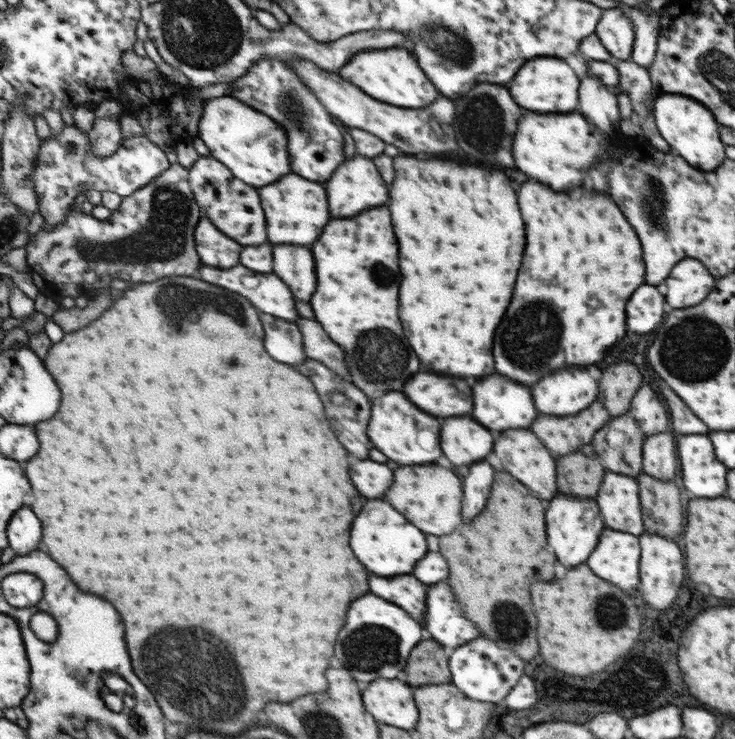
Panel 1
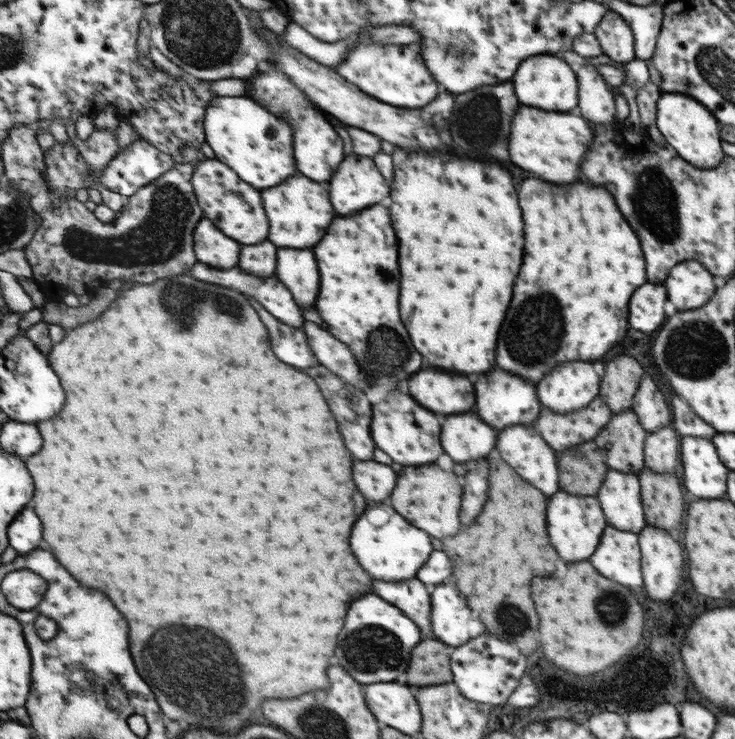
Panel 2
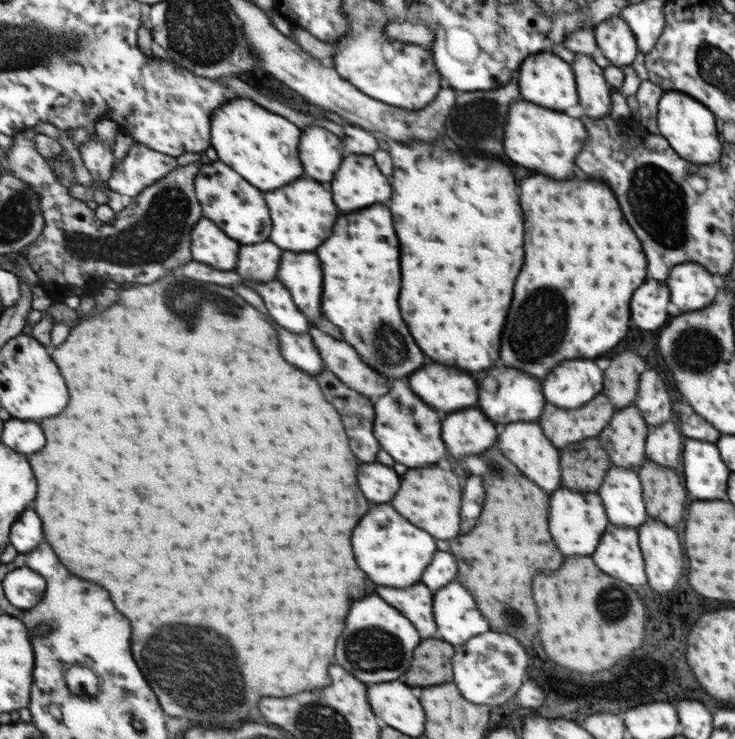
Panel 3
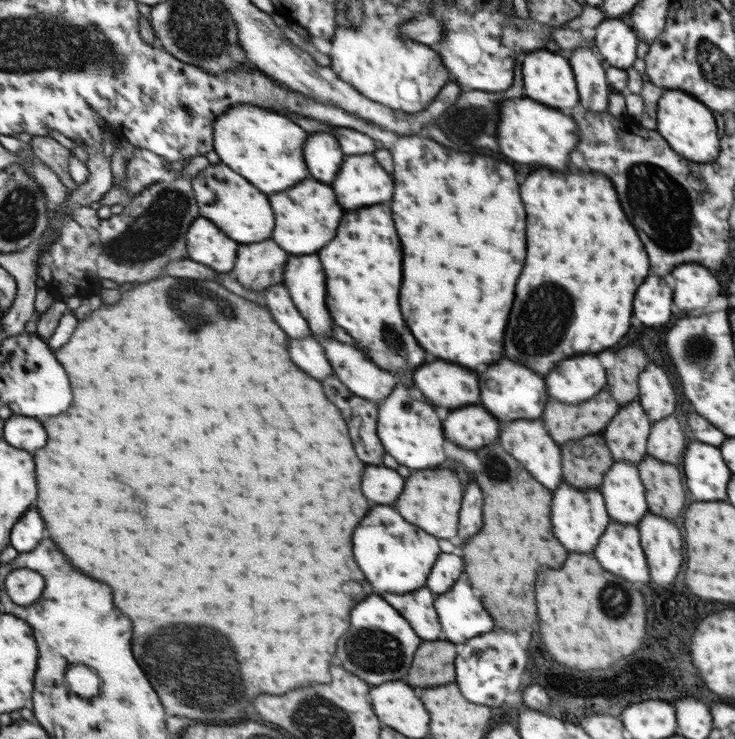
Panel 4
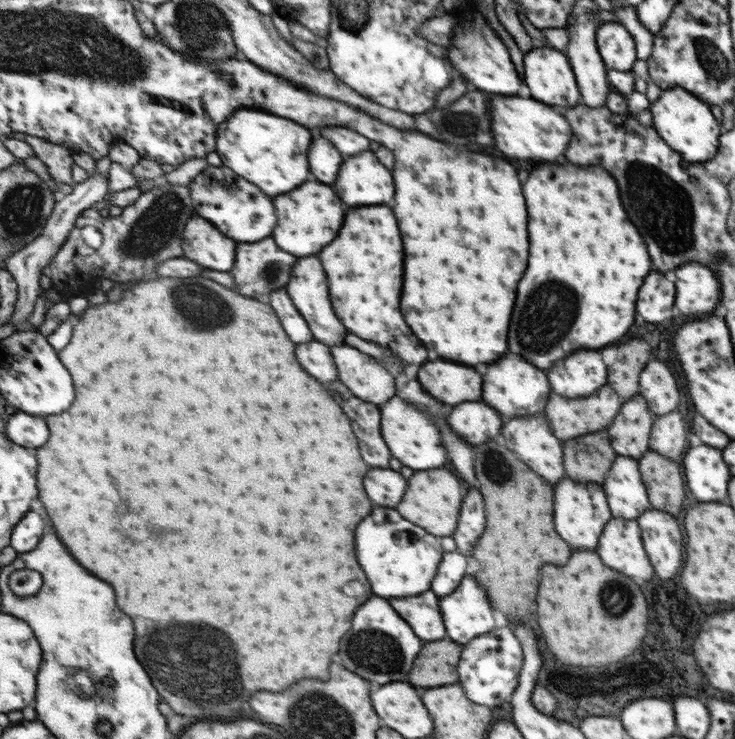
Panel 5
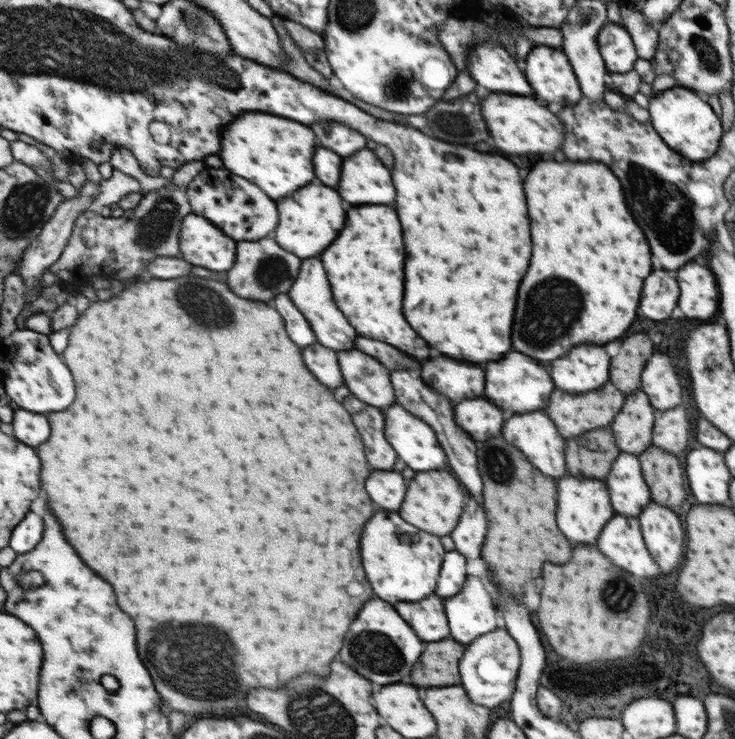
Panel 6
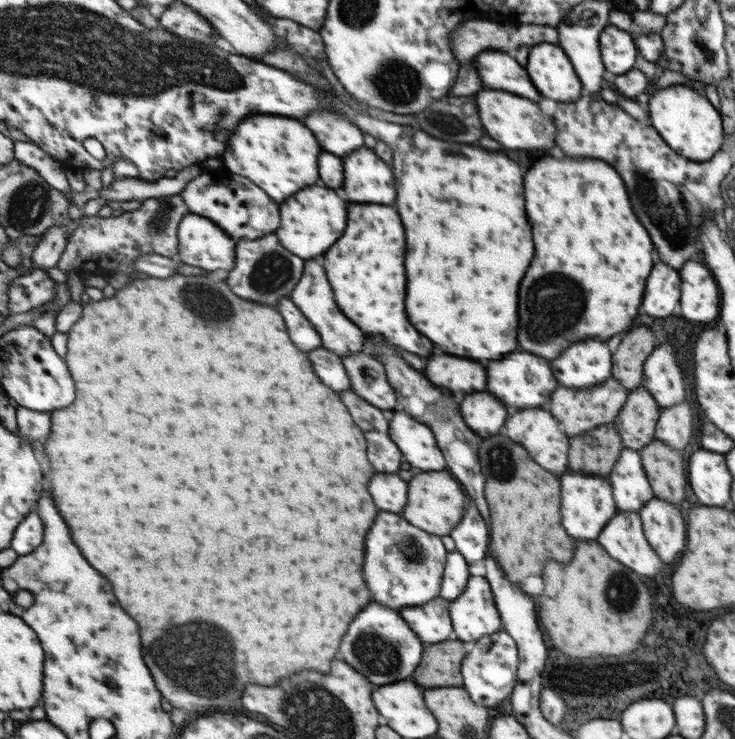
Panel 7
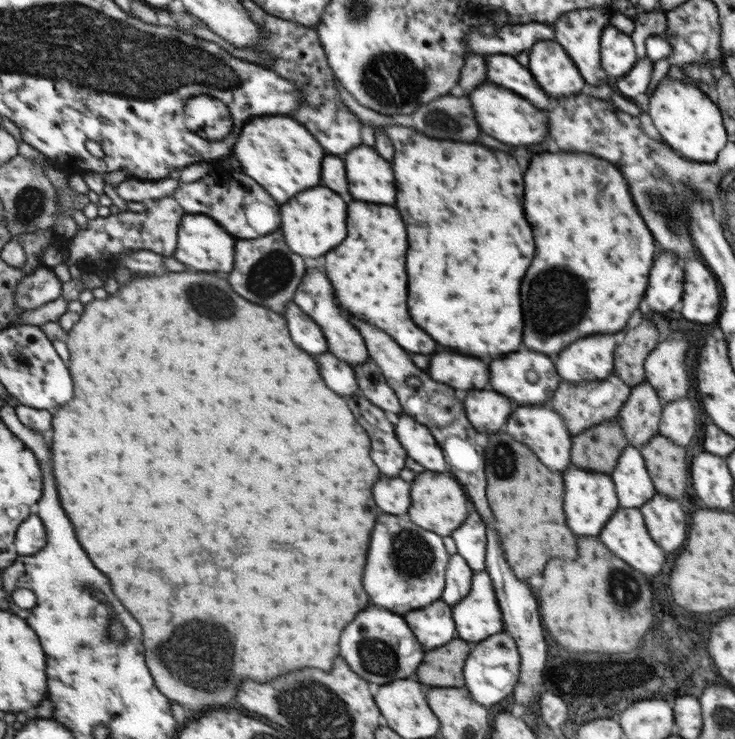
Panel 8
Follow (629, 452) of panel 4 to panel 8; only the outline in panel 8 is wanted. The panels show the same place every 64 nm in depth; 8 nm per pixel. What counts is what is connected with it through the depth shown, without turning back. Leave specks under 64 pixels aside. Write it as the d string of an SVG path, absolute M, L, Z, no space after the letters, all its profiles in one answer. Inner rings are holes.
M649 382L630 387L629 398L619 411L619 416L616 416L617 424L621 425L626 433L628 446L638 449L653 439L657 424L660 423L659 412L662 412L661 402Z

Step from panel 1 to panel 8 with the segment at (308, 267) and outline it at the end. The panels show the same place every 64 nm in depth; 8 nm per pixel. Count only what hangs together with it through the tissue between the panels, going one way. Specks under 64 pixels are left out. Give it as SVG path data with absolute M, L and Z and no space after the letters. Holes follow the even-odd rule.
M307 268L307 276L303 280L302 286L303 288L295 291L294 304L297 304L307 312L311 316L311 320L321 326L322 332L326 336L330 353L337 357L337 359L345 361L349 366L367 361L368 354L363 337L357 332L357 329L353 328L353 325L345 320L345 316L341 314L341 310L333 304L331 286L329 286L329 280L325 278L325 274L319 272L317 268Z

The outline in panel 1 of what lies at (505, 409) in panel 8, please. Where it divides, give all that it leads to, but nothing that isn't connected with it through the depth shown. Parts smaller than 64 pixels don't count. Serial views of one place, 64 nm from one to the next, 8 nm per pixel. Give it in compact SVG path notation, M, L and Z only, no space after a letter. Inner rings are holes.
M467 416L443 420L443 456L453 466L467 466L481 461L491 452L491 434Z

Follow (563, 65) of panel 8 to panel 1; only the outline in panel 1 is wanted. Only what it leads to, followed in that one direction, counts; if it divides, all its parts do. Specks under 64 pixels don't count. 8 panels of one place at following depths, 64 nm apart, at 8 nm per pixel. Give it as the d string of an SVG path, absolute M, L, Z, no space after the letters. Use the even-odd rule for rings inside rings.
M539 56L537 59L527 60L523 68L519 68L519 76L511 80L507 90L519 108L529 112L539 110L543 114L553 114L553 112L573 112L575 108L579 108L577 88L580 86L579 78L573 74L573 70L563 62L563 59Z

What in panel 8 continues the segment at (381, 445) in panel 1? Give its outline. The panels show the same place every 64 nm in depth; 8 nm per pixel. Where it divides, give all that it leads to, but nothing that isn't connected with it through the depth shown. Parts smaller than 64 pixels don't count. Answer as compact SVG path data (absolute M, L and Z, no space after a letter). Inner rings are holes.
M402 412L395 419L396 436L399 438L399 444L407 448L407 456L411 456L413 462L417 462L427 471L443 472L445 453L442 447L435 444L434 435L426 425L419 424L414 417Z

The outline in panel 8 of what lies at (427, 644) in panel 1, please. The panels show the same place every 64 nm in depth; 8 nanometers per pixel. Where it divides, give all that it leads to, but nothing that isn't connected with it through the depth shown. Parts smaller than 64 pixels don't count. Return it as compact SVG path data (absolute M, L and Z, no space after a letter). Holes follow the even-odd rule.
M457 638L451 644L443 644L443 648L433 648L426 653L425 660L418 668L417 680L423 680L427 686L443 686L443 688L459 688L463 686L461 668L464 668L472 645Z

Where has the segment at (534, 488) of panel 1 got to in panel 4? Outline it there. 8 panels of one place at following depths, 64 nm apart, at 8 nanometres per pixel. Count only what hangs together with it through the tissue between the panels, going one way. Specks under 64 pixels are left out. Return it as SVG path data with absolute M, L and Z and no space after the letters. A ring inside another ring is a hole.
M540 418L504 423L502 434L499 435L497 443L515 460L519 460L519 464L523 464L523 468L527 468L527 472L531 472L531 476L535 476L535 480L539 480L539 484L543 484L551 492L559 486L562 454L559 454L559 448L555 446L554 438L550 436L548 430L543 428Z

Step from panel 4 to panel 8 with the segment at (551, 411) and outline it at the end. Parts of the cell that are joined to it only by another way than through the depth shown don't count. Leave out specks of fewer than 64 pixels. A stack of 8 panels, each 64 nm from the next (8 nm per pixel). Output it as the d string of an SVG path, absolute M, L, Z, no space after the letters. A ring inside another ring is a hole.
M611 375L599 382L571 383L561 381L554 390L555 396L551 398L551 408L555 410L566 422L567 429L571 433L585 431L589 427L594 427L613 418L619 408L625 406L623 402L629 398L630 386L621 377Z

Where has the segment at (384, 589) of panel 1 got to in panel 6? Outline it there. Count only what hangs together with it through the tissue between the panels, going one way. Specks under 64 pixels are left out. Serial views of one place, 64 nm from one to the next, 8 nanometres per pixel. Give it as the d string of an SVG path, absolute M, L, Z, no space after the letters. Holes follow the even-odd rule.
M434 592L427 595L425 599L393 603L393 608L423 640L435 642L435 640L450 638L445 622L447 618L443 614L444 600Z

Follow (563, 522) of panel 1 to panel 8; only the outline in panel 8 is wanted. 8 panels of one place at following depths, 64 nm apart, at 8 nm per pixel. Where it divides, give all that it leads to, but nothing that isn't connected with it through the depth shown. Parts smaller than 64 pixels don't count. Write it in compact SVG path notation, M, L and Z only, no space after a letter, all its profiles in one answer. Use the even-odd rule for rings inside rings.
M573 466L563 471L563 508L567 508L567 524L571 524L575 536L597 537L618 506L617 492L609 474L587 469L583 472Z

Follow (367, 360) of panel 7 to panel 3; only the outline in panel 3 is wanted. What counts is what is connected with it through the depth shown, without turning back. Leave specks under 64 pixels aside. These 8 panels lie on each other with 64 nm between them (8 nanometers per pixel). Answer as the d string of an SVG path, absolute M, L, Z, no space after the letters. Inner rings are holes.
M311 326L309 333L326 364L325 370L334 373L347 387L367 398L374 394L380 397L389 391L388 378L383 374L376 374L373 368L361 362L361 358L358 358L357 352L349 344L327 336L315 326Z

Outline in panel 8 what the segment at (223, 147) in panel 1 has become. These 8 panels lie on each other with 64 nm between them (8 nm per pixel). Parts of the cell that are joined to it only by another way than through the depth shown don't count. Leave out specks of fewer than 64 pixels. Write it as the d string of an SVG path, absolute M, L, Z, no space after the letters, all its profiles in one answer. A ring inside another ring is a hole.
M279 114L251 119L251 124L243 128L243 136L239 136L239 144L235 144L235 156L232 154L228 157L234 171L259 180L259 184L263 184L263 188L267 188L267 192L279 200L279 204L287 204L299 192L319 184L323 150L311 132L293 118Z

